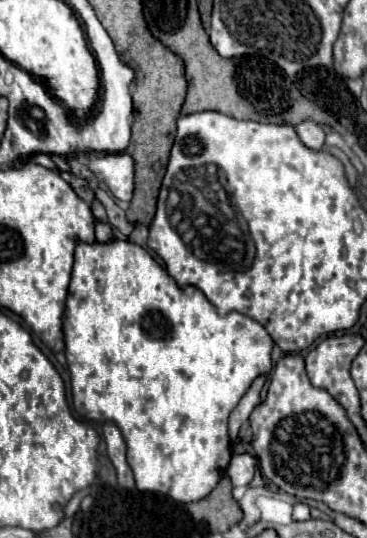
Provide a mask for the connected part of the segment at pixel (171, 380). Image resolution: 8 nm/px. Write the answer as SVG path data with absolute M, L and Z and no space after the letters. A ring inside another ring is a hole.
M113 237L111 241L105 243L85 243L85 241L75 241L75 267L71 275L71 285L69 285L69 295L65 301L63 309L63 335L65 335L65 357L69 357L69 373L71 373L71 391L73 391L73 407L75 411L97 423L115 423L123 439L127 443L129 451L129 465L135 475L135 483L139 491L149 491L149 493L161 493L167 495L179 503L191 503L207 497L211 489L219 483L221 475L225 473L229 461L231 461L231 443L227 437L227 419L229 413L235 409L239 399L247 393L251 383L259 375L267 375L271 369L271 349L273 349L273 339L265 331L263 325L257 321L249 319L247 315L241 315L237 311L219 315L215 307L205 299L205 295L195 289L195 287L185 287L179 289L173 277L165 269L157 265L157 261L139 245L131 241L123 241Z

